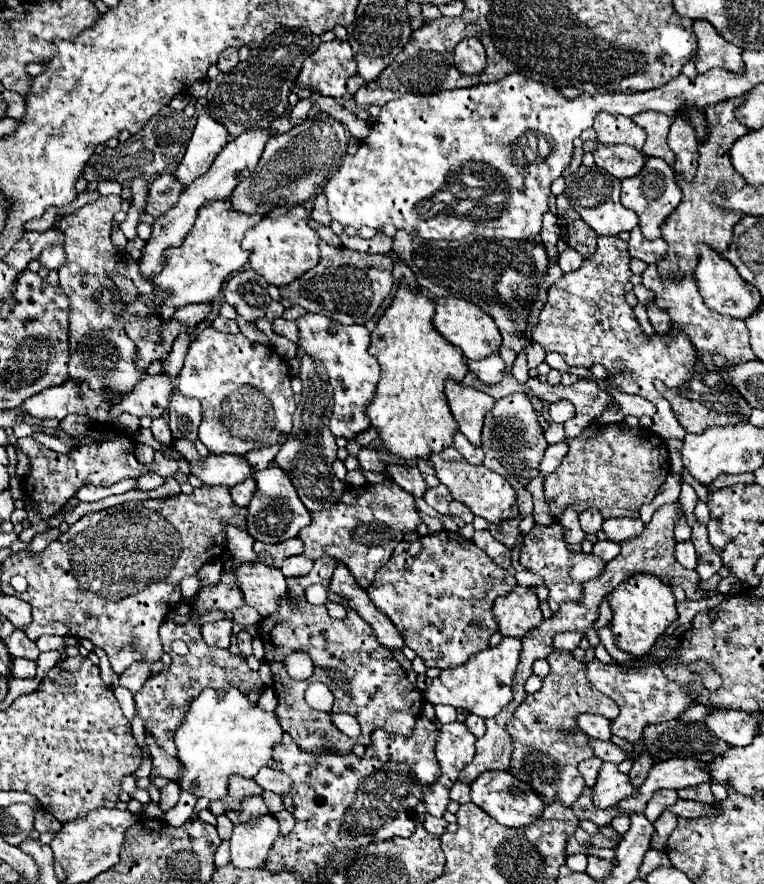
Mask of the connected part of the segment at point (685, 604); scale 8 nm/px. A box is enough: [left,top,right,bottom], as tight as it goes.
[664,594,727,635]

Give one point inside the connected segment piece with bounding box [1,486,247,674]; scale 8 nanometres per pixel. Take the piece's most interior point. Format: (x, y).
(115, 575)

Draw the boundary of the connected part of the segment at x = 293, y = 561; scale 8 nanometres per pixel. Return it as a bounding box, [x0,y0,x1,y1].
[281,554,313,578]

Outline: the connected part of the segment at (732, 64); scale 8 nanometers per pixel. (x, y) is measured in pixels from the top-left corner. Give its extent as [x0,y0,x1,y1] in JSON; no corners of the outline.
[693,20,743,74]

